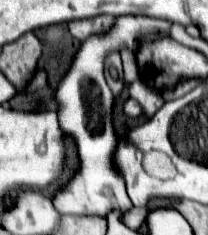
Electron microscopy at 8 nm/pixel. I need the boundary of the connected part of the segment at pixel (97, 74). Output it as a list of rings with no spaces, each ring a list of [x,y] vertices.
[[[120,16],[116,18],[116,24],[110,28],[110,32],[84,40],[82,48],[78,50],[68,74],[62,78],[56,90],[60,126],[68,136],[74,138],[80,156],[78,174],[70,180],[66,188],[62,188],[54,196],[54,208],[60,210],[60,214],[108,216],[108,212],[112,210],[118,210],[122,214],[132,210],[132,202],[124,190],[124,180],[120,178],[120,174],[116,174],[116,168],[110,164],[118,136],[112,126],[112,92],[104,80],[102,62],[106,54],[110,54],[112,50],[122,50],[124,46],[136,52],[140,42],[168,34],[168,26],[170,22],[158,18]]]

